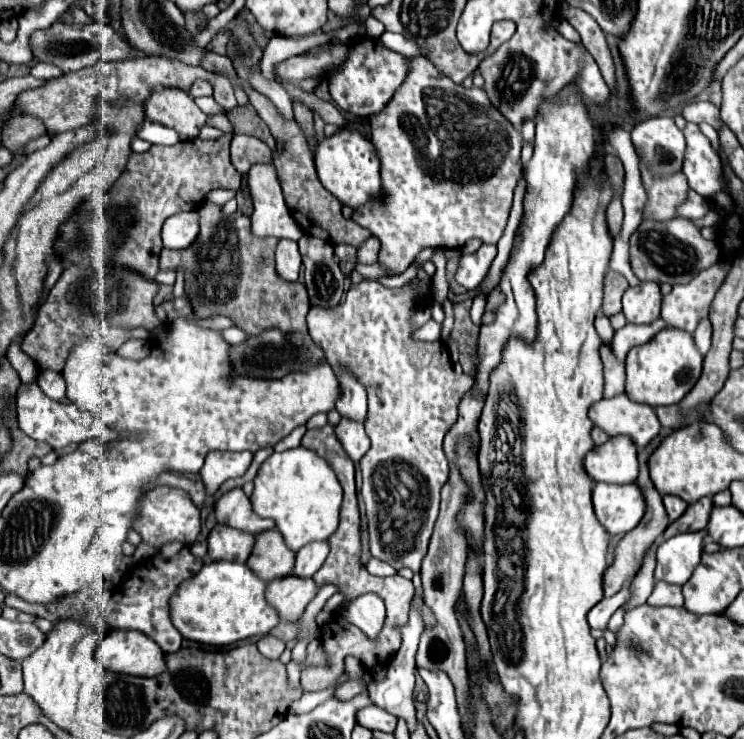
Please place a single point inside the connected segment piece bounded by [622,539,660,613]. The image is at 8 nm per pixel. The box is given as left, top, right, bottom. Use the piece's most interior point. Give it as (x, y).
(643, 584)

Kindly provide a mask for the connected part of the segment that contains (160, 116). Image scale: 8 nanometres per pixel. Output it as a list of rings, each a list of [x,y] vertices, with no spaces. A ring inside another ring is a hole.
[[[154,87],[148,101],[144,101],[144,115],[146,119],[154,123],[162,123],[166,127],[172,127],[180,133],[180,139],[196,139],[198,131],[206,125],[206,115],[198,109],[192,97],[184,93],[182,89],[172,89],[172,87]]]

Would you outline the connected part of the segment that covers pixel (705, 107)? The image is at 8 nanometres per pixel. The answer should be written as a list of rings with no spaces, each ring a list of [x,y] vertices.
[[[690,103],[684,107],[682,111],[686,121],[692,123],[710,123],[716,131],[722,129],[722,119],[720,119],[720,107],[716,107],[714,103]]]

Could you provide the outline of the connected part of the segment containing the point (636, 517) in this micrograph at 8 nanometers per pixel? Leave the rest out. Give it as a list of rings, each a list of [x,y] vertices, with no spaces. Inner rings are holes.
[[[596,483],[592,491],[592,503],[598,521],[602,521],[606,531],[612,535],[624,535],[632,531],[646,513],[646,499],[638,483]]]

